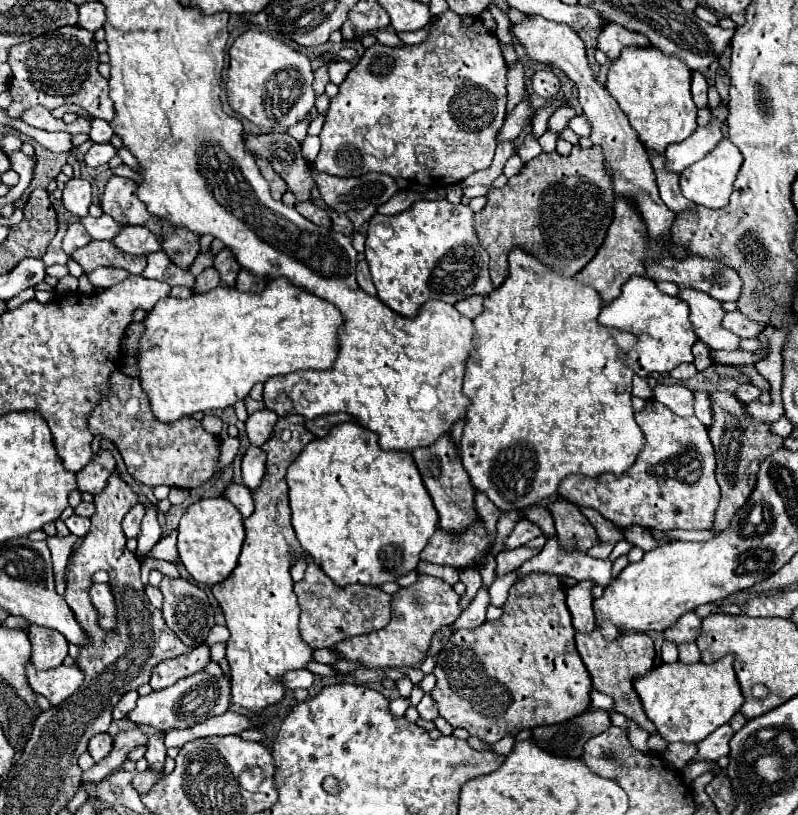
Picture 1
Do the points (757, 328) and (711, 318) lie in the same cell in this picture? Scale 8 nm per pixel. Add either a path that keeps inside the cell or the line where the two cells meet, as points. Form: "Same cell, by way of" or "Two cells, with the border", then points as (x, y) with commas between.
Two cells, with the border (728, 313), (725, 315), (725, 318), (723, 320), (725, 329), (733, 330), (733, 333), (737, 333), (737, 335), (740, 335), (742, 338)

